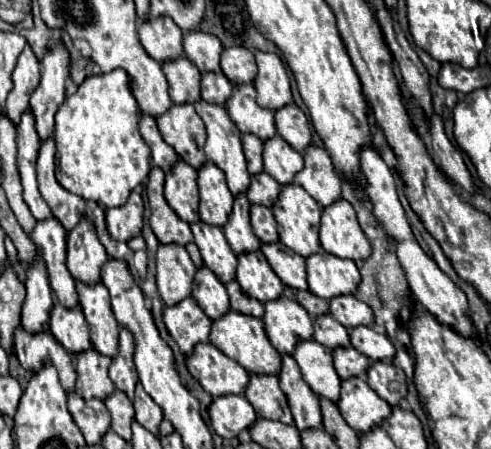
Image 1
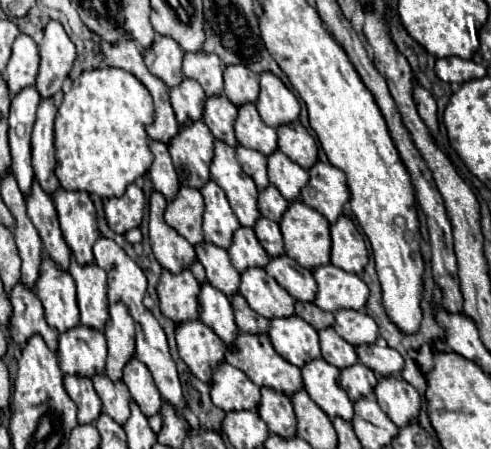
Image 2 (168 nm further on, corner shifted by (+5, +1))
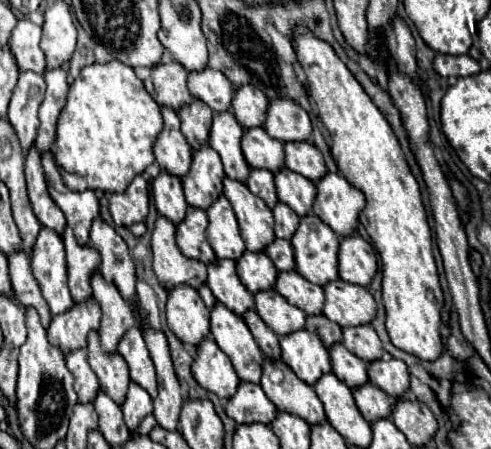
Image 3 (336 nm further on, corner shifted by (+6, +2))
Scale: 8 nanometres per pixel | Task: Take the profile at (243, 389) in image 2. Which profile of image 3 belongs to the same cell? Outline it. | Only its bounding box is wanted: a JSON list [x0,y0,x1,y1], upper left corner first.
[225,381,277,425]

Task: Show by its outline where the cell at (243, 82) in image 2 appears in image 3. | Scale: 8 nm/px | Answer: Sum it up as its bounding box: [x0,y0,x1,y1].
[231,85,269,129]

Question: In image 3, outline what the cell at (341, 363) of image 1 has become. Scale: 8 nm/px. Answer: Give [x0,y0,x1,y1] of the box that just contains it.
[353,381,393,421]

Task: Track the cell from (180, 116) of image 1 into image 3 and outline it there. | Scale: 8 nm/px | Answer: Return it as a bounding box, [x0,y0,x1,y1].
[181,143,225,209]

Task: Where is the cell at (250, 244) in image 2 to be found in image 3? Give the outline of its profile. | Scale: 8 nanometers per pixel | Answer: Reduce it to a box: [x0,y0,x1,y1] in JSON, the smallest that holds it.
[237,251,277,293]

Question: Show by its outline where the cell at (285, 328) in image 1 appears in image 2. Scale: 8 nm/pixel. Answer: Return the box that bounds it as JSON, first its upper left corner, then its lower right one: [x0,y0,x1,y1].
[270,316,320,368]

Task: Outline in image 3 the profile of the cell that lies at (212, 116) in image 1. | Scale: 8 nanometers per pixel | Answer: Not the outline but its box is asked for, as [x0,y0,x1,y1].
[223,177,273,251]

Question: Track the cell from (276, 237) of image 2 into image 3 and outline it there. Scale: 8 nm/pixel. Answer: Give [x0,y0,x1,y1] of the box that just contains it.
[265,239,293,269]

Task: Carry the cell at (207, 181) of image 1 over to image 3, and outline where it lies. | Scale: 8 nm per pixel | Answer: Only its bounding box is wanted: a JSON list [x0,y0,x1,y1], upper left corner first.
[207,195,245,259]

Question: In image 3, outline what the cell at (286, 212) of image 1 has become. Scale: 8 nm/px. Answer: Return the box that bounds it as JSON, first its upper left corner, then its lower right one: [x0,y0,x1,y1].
[291,213,339,285]

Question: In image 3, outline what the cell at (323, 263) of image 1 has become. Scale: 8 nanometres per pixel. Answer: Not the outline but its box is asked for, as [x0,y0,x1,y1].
[323,279,377,327]

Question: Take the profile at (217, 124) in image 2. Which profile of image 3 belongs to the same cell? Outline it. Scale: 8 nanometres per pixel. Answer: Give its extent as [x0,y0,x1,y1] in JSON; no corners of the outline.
[209,111,249,181]

